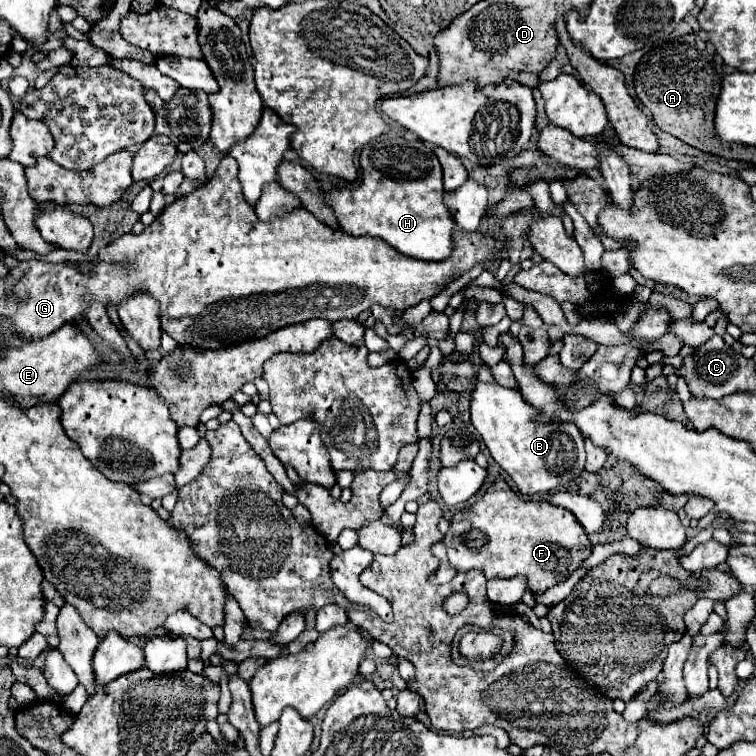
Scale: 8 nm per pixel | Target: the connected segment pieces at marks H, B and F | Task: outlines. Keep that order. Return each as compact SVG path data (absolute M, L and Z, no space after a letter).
M379 137L363 147L361 151L361 167L363 167L363 183L357 187L343 187L337 191L327 193L327 205L337 215L341 229L347 235L371 235L387 241L399 253L415 259L425 261L443 261L453 251L453 227L455 221L451 211L443 203L443 173L441 163L431 151L431 147L419 139L405 139L405 137Z
M481 367L477 371L477 381L475 381L475 389L473 389L471 397L473 397L471 399L471 423L483 437L491 457L511 475L511 479L517 483L519 493L523 497L555 491L571 481L569 473L585 471L585 447L583 447L583 437L581 437L579 429L571 423L547 423L547 425L535 423L537 411L529 403L523 401L519 389L507 389L507 387L501 387L499 383L495 383L495 379L487 367Z
M497 479L473 507L463 509L453 517L443 543L447 547L449 565L455 571L479 569L485 573L487 579L509 579L515 575L525 575L533 593L545 593L553 585L563 583L591 555L591 541L583 525L569 509L555 507L547 501L523 501L503 479Z

